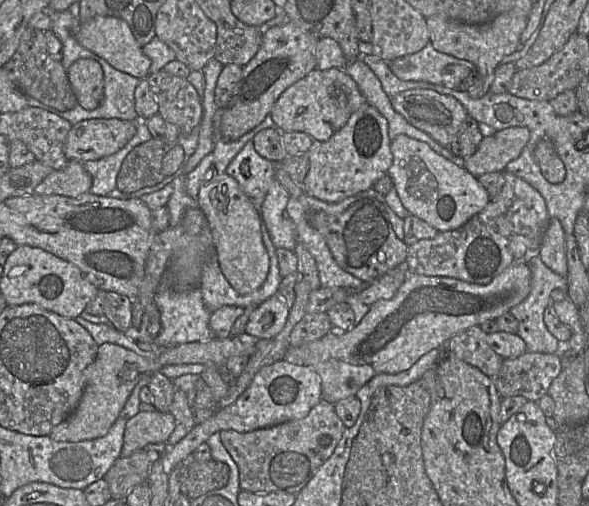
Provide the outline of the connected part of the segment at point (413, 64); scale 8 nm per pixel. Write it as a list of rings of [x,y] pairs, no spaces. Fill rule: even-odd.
[[[430,42],[422,50],[388,63],[401,81],[423,81],[434,85],[442,85],[442,71],[448,65],[458,64],[476,70],[472,62],[441,53]]]

